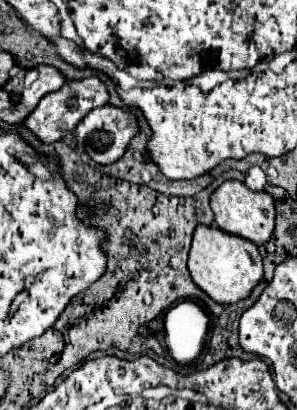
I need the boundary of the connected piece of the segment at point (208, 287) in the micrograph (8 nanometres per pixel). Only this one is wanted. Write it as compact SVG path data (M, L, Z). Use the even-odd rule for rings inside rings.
M197 226L187 262L191 280L217 304L235 304L245 300L263 280L263 260L257 246L245 238L221 232L219 228Z

